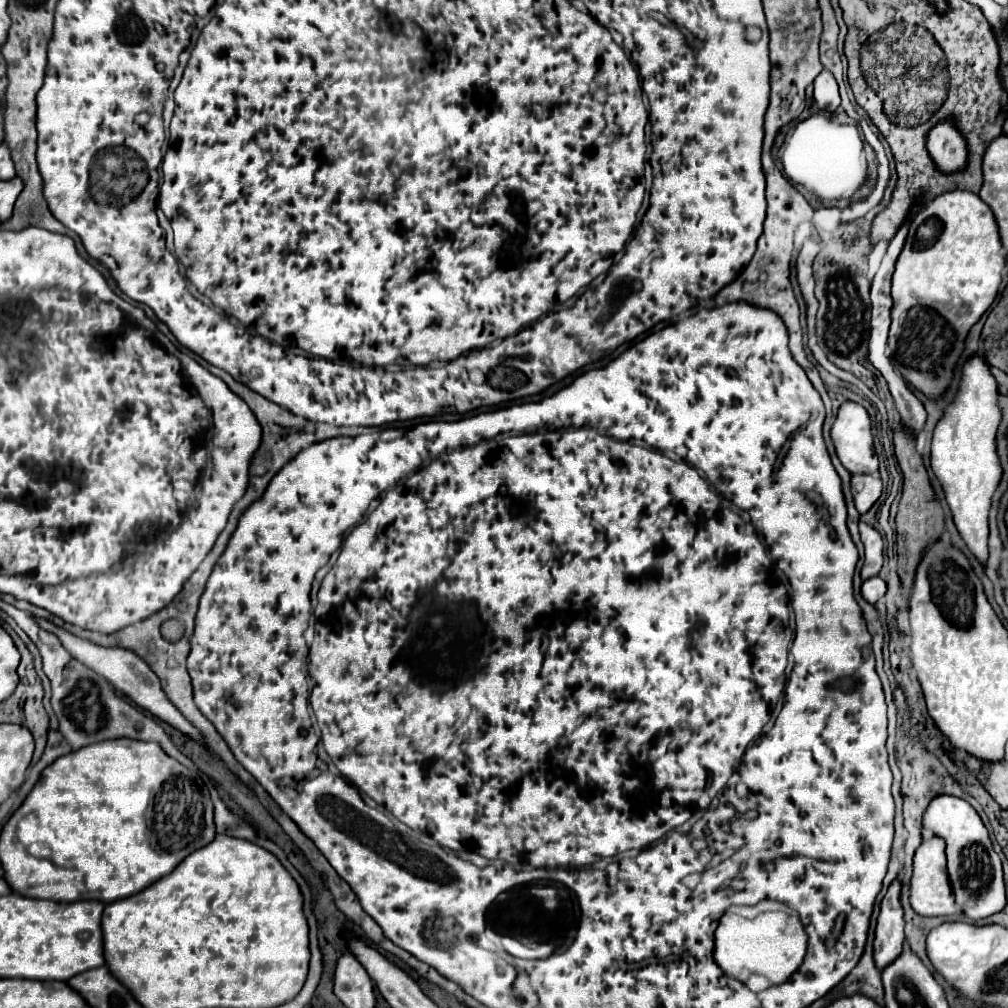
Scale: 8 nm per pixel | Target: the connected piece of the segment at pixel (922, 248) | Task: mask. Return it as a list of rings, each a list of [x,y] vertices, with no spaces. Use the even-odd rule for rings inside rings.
[[[950,191],[950,193],[944,193],[940,197],[936,197],[934,201],[930,201],[910,223],[910,233],[908,233],[908,239],[906,239],[906,245],[896,261],[896,271],[892,275],[892,327],[890,327],[890,337],[888,337],[888,351],[890,351],[890,359],[892,359],[892,365],[894,369],[914,387],[918,387],[918,391],[922,391],[924,395],[930,395],[930,397],[938,397],[940,393],[944,393],[944,389],[948,387],[950,379],[952,379],[952,371],[954,371],[954,365],[964,349],[964,339],[970,331],[970,327],[980,319],[980,315],[992,305],[996,293],[998,293],[998,285],[1000,285],[1000,273],[1004,269],[1004,257],[1002,257],[1002,241],[1000,241],[1000,233],[998,233],[998,223],[994,219],[994,211],[980,199],[980,195],[972,193],[972,191]],[[960,305],[970,305],[972,311],[968,315],[958,315],[958,309]]]

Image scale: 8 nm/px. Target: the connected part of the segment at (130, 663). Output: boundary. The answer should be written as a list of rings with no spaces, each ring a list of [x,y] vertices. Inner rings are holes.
[[[34,617],[34,621],[36,621],[44,631],[58,635],[58,639],[60,639],[62,645],[64,645],[64,649],[66,649],[72,657],[76,657],[78,661],[82,661],[86,667],[90,667],[90,669],[96,671],[98,675],[106,677],[118,691],[122,691],[124,695],[128,695],[128,697],[130,697],[132,701],[136,701],[140,707],[148,709],[152,715],[160,717],[162,721],[174,725],[178,731],[182,731],[182,733],[190,735],[192,739],[196,739],[198,743],[202,743],[202,737],[194,731],[194,725],[190,725],[190,723],[182,717],[182,713],[166,699],[164,691],[160,689],[160,679],[154,675],[154,671],[150,671],[150,667],[146,665],[146,661],[140,659],[134,651],[122,649],[122,647],[102,647],[102,645],[96,645],[96,643],[88,641],[88,639],[76,637],[74,633],[70,633],[70,631],[58,627],[56,623],[52,623],[52,621],[48,621],[48,619],[42,619],[42,617]]]

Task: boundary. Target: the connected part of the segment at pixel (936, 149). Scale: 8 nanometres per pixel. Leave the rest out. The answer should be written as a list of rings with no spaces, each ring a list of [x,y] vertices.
[[[952,117],[940,119],[926,137],[926,149],[934,167],[942,175],[958,173],[968,165],[968,143],[966,135],[956,127]]]

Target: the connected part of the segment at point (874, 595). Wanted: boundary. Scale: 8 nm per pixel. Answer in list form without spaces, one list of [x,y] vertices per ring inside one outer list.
[[[872,577],[868,581],[862,583],[862,597],[868,601],[868,603],[876,603],[882,595],[886,593],[886,583],[880,579],[880,577]]]

